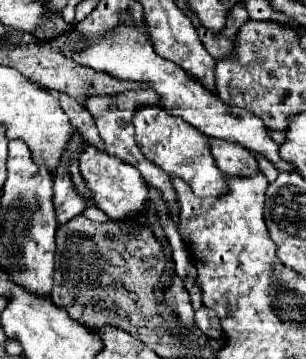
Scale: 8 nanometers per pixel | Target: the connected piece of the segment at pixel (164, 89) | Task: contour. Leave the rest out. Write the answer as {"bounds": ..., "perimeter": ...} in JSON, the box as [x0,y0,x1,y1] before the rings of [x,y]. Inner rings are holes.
{"bounds":[66,25,290,171],"perimeter":[[[120,25],[112,31],[108,31],[100,41],[88,41],[88,47],[80,53],[70,53],[70,45],[66,47],[66,55],[72,59],[78,59],[80,65],[88,65],[96,71],[106,71],[114,75],[116,79],[130,79],[130,81],[148,81],[154,91],[162,97],[162,107],[170,111],[176,117],[182,117],[186,123],[194,125],[198,131],[202,131],[208,137],[218,137],[226,141],[240,143],[242,147],[262,153],[268,161],[276,165],[280,171],[290,171],[290,163],[282,161],[278,157],[278,145],[270,139],[266,133],[266,125],[256,117],[250,115],[250,111],[242,107],[230,107],[222,103],[214,93],[206,91],[198,81],[194,81],[186,71],[182,71],[176,63],[170,63],[168,59],[162,59],[156,55],[154,47],[150,45],[150,39],[146,37],[146,31]]]}

